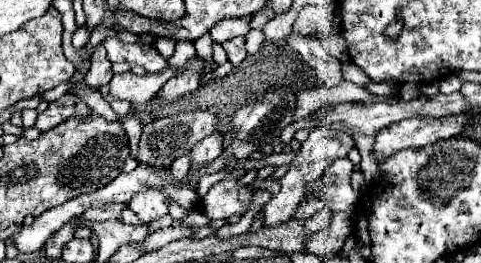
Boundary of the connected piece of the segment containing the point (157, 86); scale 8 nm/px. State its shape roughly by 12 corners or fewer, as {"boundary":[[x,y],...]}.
{"boundary":[[130,71],[112,77],[110,93],[142,105],[156,95],[174,73],[136,77]]}

